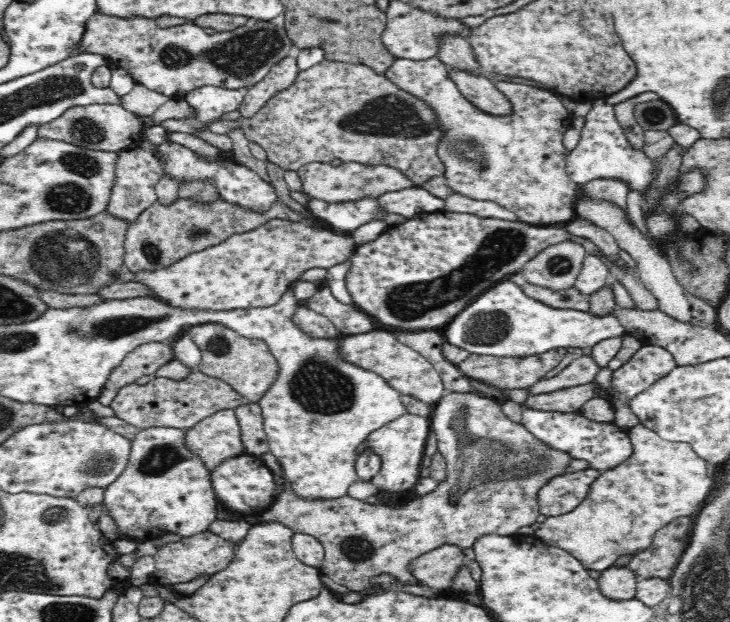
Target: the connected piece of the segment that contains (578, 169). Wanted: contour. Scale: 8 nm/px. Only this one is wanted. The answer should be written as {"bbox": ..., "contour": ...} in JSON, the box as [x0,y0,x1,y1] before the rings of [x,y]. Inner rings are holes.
{"bbox":[566,98,657,199],"contour":[[[596,98],[592,101],[592,109],[585,116],[584,128],[582,128],[581,137],[578,144],[567,153],[566,173],[572,182],[583,185],[587,182],[598,180],[598,178],[615,178],[622,180],[627,184],[629,190],[640,192],[644,199],[650,192],[650,182],[654,178],[657,168],[657,161],[654,161],[644,153],[643,149],[634,149],[630,142],[626,140],[624,129],[616,118],[614,105],[608,104],[606,98]]]}

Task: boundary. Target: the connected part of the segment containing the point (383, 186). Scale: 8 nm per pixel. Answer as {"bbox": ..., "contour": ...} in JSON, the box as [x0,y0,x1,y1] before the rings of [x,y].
{"bbox":[298,162,418,205],"contour":[[[309,162],[298,170],[302,182],[302,190],[310,197],[317,198],[324,205],[344,201],[357,201],[362,197],[379,197],[387,192],[394,192],[408,187],[418,187],[398,169],[390,166],[369,166],[359,162],[344,162],[340,166],[330,163]]]}

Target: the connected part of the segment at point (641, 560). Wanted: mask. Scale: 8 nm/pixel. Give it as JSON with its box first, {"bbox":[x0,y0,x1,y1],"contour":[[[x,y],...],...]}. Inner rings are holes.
{"bbox":[626,517,693,579],"contour":[[[681,517],[670,522],[658,530],[653,543],[646,550],[635,554],[626,567],[638,579],[669,579],[686,548],[693,524],[690,517]]]}

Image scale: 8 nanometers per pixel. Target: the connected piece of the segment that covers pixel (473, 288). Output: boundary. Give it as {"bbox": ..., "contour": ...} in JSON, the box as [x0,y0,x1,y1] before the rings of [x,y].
{"bbox":[346,210,604,331],"contour":[[[446,210],[442,212],[417,212],[413,217],[407,219],[406,222],[389,227],[383,234],[378,235],[378,238],[372,240],[372,242],[364,242],[364,244],[357,246],[349,258],[350,270],[346,274],[346,286],[352,297],[353,306],[356,306],[356,308],[364,311],[371,317],[374,316],[376,320],[380,320],[382,324],[386,324],[388,327],[394,326],[396,329],[409,331],[444,329],[459,312],[462,312],[471,302],[474,302],[478,295],[485,293],[490,287],[501,280],[507,280],[506,276],[515,273],[520,274],[520,270],[526,262],[533,259],[539,252],[542,252],[548,246],[554,246],[554,244],[566,242],[566,240],[581,244],[587,254],[604,258],[604,253],[591,240],[572,235],[565,228],[530,225],[520,221],[510,222],[509,220],[500,220],[499,218],[480,218],[473,214],[458,214],[457,212],[448,212]]]}

